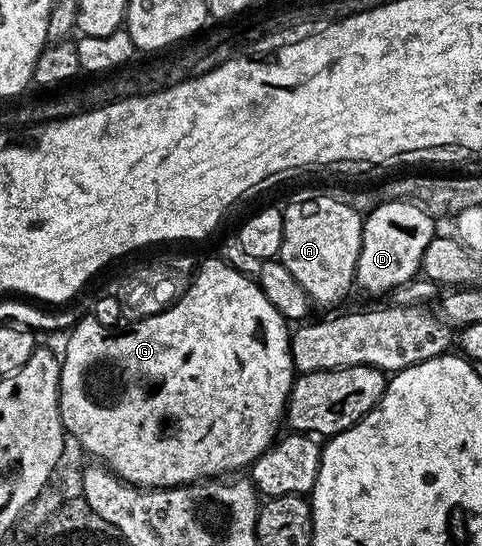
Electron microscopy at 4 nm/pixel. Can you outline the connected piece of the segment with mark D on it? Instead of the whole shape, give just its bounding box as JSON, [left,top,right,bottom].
[354,200,436,294]

